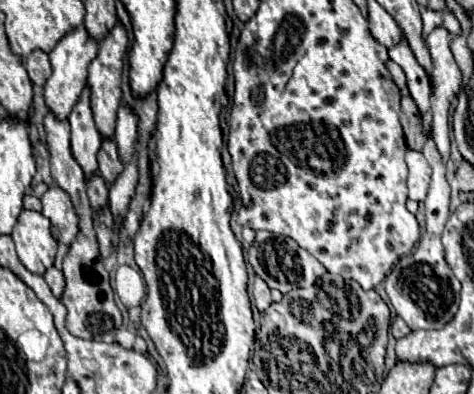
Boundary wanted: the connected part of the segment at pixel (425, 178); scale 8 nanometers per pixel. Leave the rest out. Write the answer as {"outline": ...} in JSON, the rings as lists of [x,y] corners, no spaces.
{"outline":[[[406,150],[406,164],[408,164],[408,198],[422,202],[426,198],[430,186],[430,174],[426,158],[416,150]]]}

